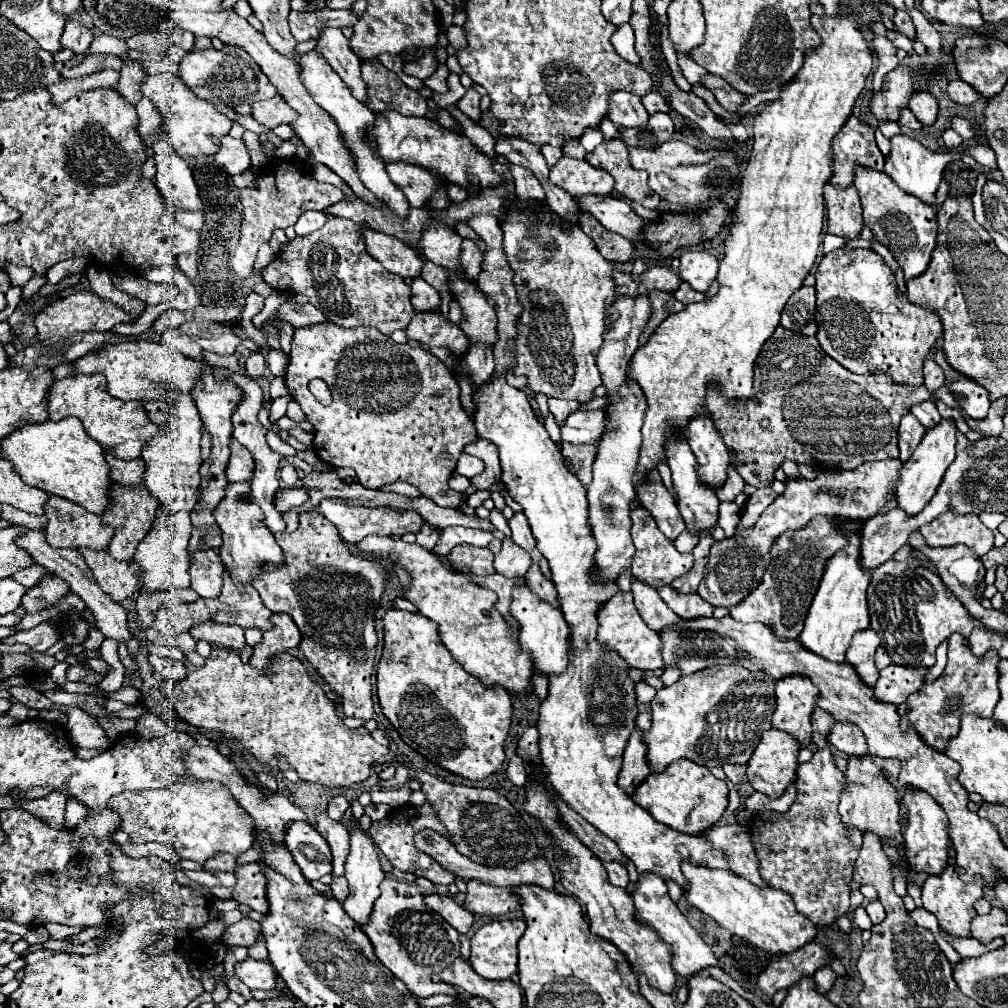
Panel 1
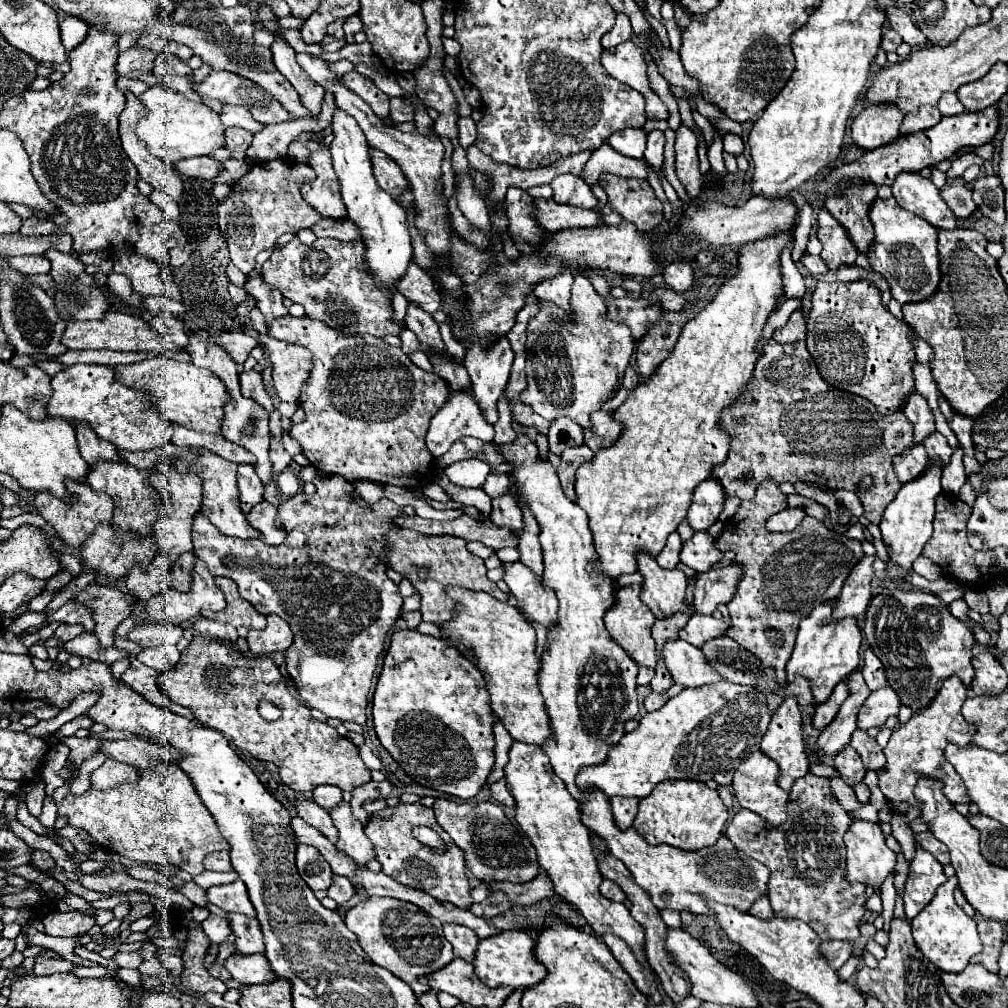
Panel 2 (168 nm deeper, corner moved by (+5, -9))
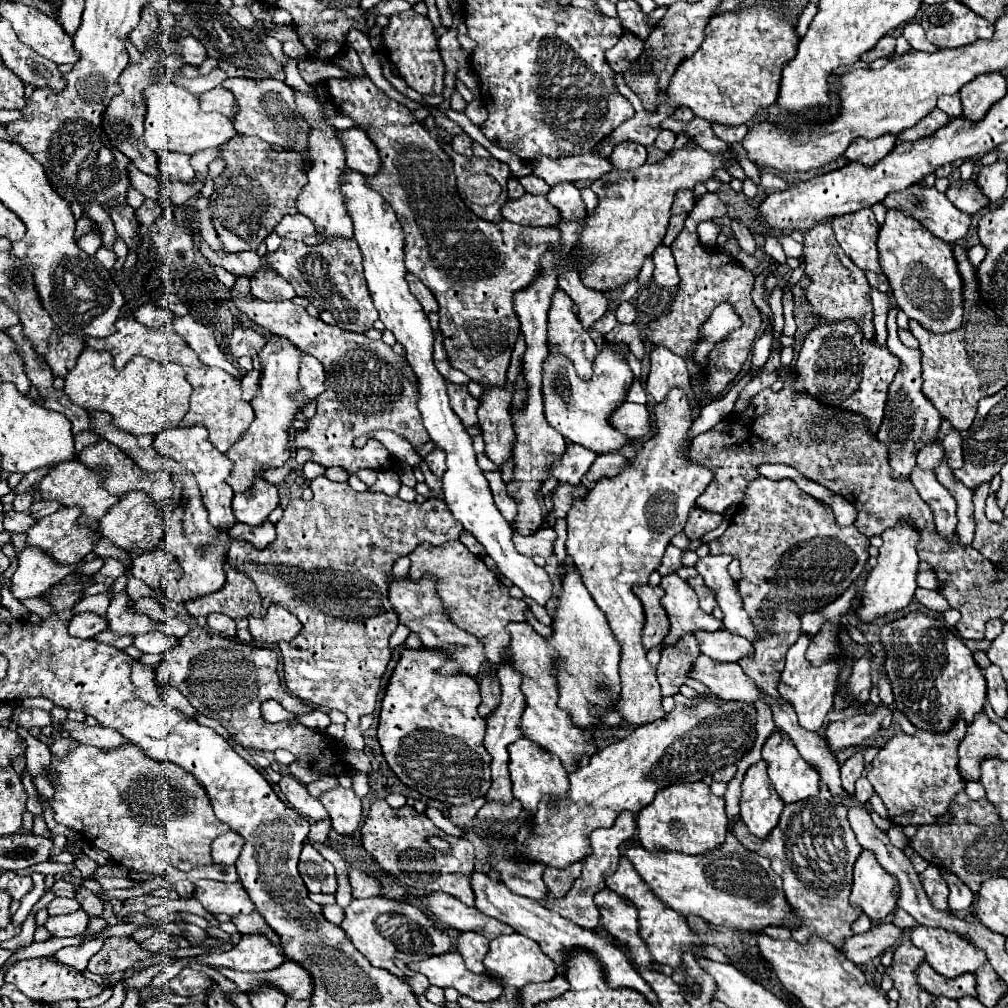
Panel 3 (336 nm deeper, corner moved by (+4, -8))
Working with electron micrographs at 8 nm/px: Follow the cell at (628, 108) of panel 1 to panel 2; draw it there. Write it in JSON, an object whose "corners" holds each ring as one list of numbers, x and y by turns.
{"corners":[[624,130,624,132,612,134,608,144,628,158,644,158,646,134,644,130]]}

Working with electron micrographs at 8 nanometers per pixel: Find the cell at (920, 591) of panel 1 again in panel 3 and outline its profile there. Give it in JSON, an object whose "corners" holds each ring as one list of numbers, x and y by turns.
{"corners":[[911,611,901,619,895,619,889,625,879,629,879,641,887,653,885,671,893,687,895,707,917,727,927,731,947,731,957,715,963,715,967,723,973,721,975,713,983,711,985,705,985,677,981,667,975,663,973,653,967,649,965,641,955,635,953,629,941,625,941,619,935,615,927,615,923,611]]}

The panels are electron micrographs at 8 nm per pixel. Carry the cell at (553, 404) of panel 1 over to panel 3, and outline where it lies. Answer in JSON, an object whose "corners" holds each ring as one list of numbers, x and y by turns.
{"corners":[[567,443,563,457,559,457,559,461,555,461,551,469,557,481,575,485,589,471,595,459,597,459,597,453,591,453,591,449,581,449,575,443]]}

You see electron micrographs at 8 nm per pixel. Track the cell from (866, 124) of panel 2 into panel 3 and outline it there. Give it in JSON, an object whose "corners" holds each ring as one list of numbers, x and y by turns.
{"corners":[[885,133,883,137,875,141,867,141,859,137,859,141,851,141,851,145,845,151,847,161,859,161,863,165,875,165,879,159,883,159,897,143,897,137,891,137,891,133]]}

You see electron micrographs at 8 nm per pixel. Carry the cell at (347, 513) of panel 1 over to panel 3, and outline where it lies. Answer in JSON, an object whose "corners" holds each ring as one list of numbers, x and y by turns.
{"corners":[[447,541,441,547,421,543,415,551,411,551,409,559,411,581,419,581,423,575,435,575,437,593,443,601,443,611,449,621,483,641,487,659,491,663,503,663,507,657,505,647,509,643,505,625,511,621,525,621,523,611,527,609,527,603,511,597,509,589,493,575,493,571,487,569,483,559,473,555,461,541]]}

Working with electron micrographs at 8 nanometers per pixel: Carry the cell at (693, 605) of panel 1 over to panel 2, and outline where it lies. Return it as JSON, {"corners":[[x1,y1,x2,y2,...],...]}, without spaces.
{"corners":[[694,614,684,630,680,632,680,638,690,642,696,648,702,648,704,642,712,638,720,638,726,634,726,630,732,626,730,620,716,620,714,616,704,616,704,614]]}

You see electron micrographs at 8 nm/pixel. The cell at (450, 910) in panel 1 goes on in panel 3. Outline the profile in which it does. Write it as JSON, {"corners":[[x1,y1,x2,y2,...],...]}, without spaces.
{"corners":[[461,931,459,937,455,937,455,947,469,971,487,973,483,967,483,957,489,951,489,941,483,935,475,931]]}

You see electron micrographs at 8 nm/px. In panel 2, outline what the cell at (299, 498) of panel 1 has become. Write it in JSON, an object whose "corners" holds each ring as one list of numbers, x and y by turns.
{"corners":[[264,500,258,506,254,506,254,510,246,516,248,524,262,534,260,540,270,546,274,546,274,544,278,546,286,536,286,532,276,522,276,512,278,512,278,506,272,506,270,502]]}

